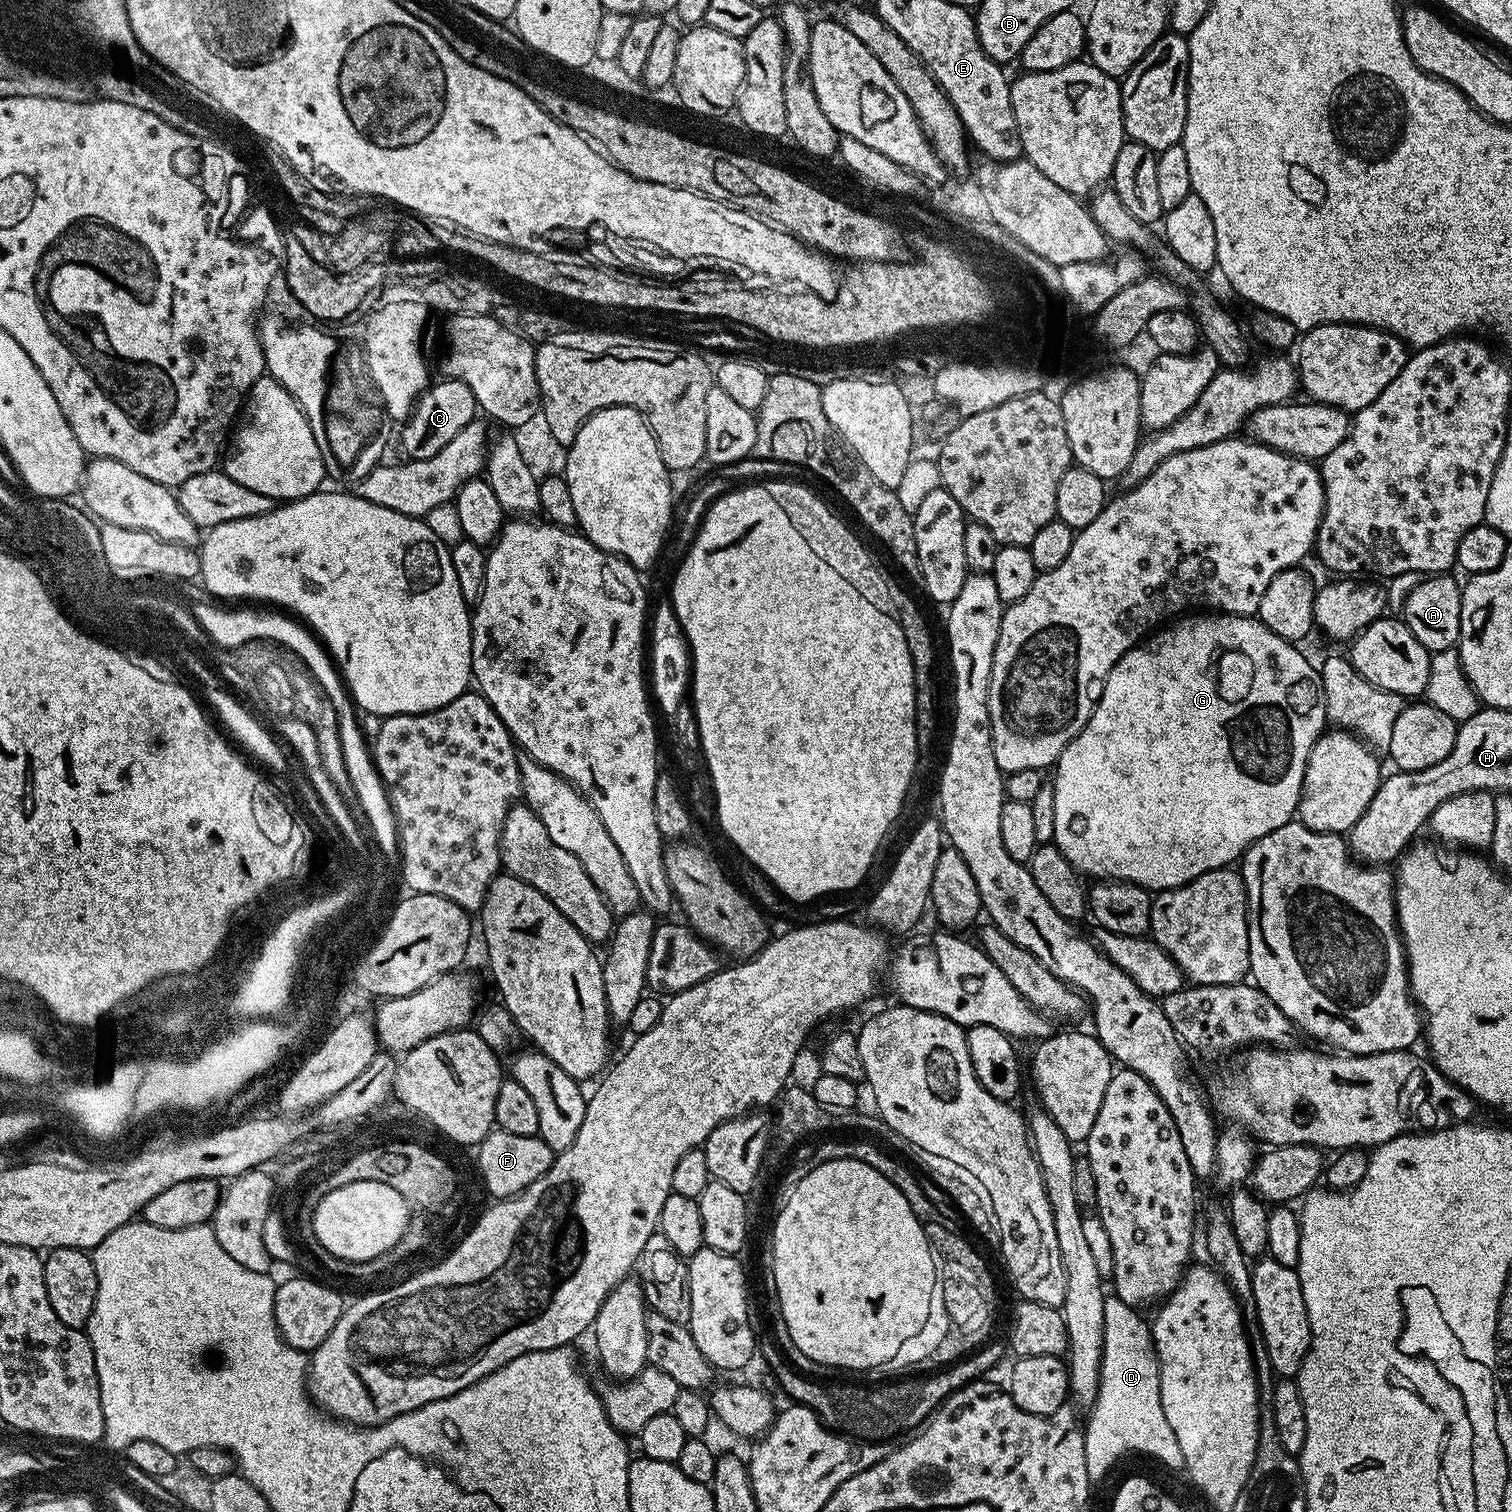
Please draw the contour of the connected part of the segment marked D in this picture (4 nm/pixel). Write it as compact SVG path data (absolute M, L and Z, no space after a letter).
M1114 1294L1105 1295L1102 1310L1102 1362L1095 1402L1087 1413L1084 1449L1089 1481L1100 1480L1123 1452L1145 1452L1168 1468L1183 1469L1182 1446L1166 1422L1160 1397L1160 1363L1149 1321Z

